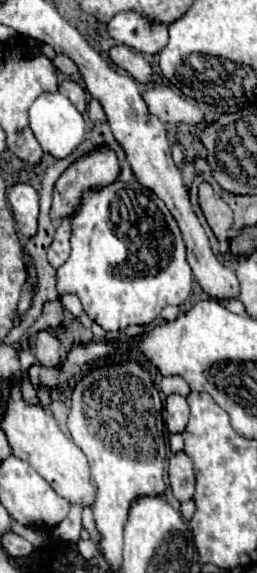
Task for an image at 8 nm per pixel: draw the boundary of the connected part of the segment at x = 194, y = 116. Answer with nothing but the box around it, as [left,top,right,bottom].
[144,88,204,124]

